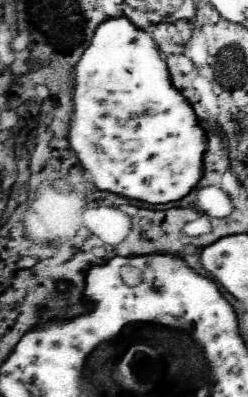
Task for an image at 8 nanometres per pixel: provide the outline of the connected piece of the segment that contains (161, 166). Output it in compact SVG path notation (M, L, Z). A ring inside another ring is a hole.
M127 17L103 21L95 29L89 47L85 49L85 57L81 55L74 73L74 109L69 123L69 145L97 189L151 205L163 205L181 201L197 187L203 177L203 155L209 143L207 131L199 125L191 103L171 83L167 63L161 59L155 39L145 29L139 29Z

